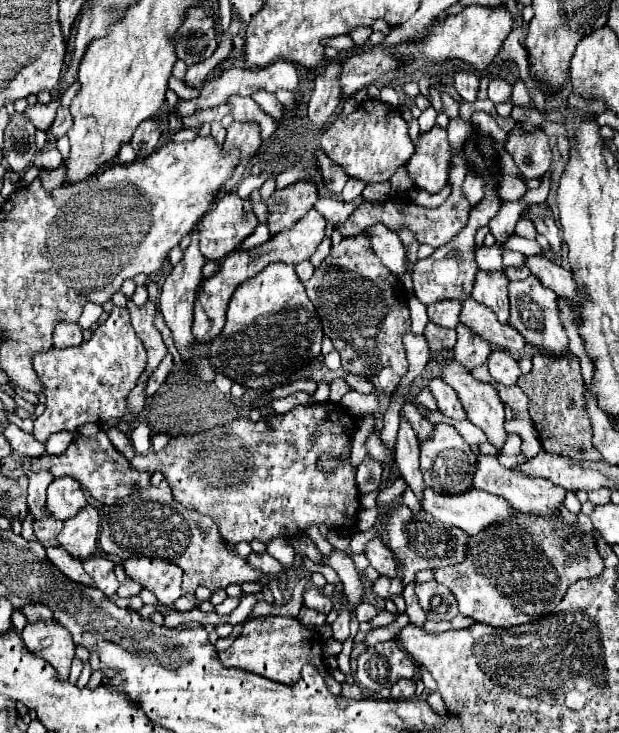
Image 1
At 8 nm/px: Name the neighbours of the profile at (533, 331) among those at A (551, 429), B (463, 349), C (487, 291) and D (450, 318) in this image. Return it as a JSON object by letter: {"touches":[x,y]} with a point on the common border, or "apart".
{"A":{"touches":[551,353]},"B":"apart","C":{"touches":[509,301]},"D":"apart"}

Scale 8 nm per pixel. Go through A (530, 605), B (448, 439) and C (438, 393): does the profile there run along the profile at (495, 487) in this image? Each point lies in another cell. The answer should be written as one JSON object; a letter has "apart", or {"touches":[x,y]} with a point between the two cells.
{"A":{"touches":[533,513]},"B":{"touches":[474,470]},"C":"apart"}

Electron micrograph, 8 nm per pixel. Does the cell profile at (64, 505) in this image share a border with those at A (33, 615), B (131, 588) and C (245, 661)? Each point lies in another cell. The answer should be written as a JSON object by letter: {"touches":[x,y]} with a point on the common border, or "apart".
{"A":"apart","B":"apart","C":"apart"}

